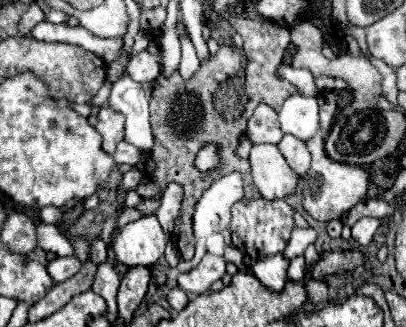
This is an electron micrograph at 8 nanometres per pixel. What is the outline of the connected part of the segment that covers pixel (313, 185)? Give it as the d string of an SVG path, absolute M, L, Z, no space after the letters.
M320 92L318 96L318 104L320 104L320 128L318 132L306 142L308 152L312 154L312 166L308 176L304 176L304 210L314 218L314 220L322 220L322 222L330 222L334 218L342 218L346 216L346 212L356 206L360 200L366 198L366 190L368 190L368 172L360 166L350 166L350 164L340 164L334 162L326 156L324 152L324 138L330 132L330 126L334 122L334 114L336 114L336 94L334 92Z

